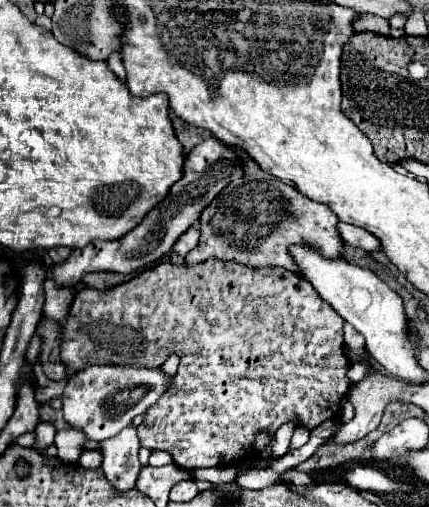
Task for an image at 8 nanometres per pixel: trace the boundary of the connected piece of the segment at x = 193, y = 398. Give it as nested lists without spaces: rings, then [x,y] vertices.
[[[207,258],[207,262],[195,264],[195,266],[177,266],[171,262],[155,264],[147,270],[143,270],[139,276],[131,278],[129,282],[123,282],[119,286],[113,286],[109,290],[95,290],[85,286],[73,300],[69,318],[65,324],[61,324],[63,344],[61,344],[61,358],[67,368],[73,372],[85,370],[91,364],[121,364],[121,366],[149,366],[159,368],[169,354],[179,356],[179,370],[177,374],[185,376],[185,382],[173,382],[171,394],[163,394],[159,402],[153,406],[153,416],[145,416],[143,424],[137,428],[139,444],[149,450],[163,450],[169,452],[179,468],[195,470],[195,468],[213,468],[213,466],[237,466],[239,462],[251,458],[255,454],[255,448],[251,442],[255,442],[255,430],[267,430],[267,434],[275,434],[279,426],[285,422],[295,422],[297,426],[315,430],[325,420],[339,422],[341,420],[341,400],[347,396],[351,380],[347,378],[347,370],[351,366],[347,352],[343,350],[343,318],[319,298],[319,294],[311,288],[305,278],[291,270],[283,268],[249,268],[239,262],[227,262],[221,258]]]

